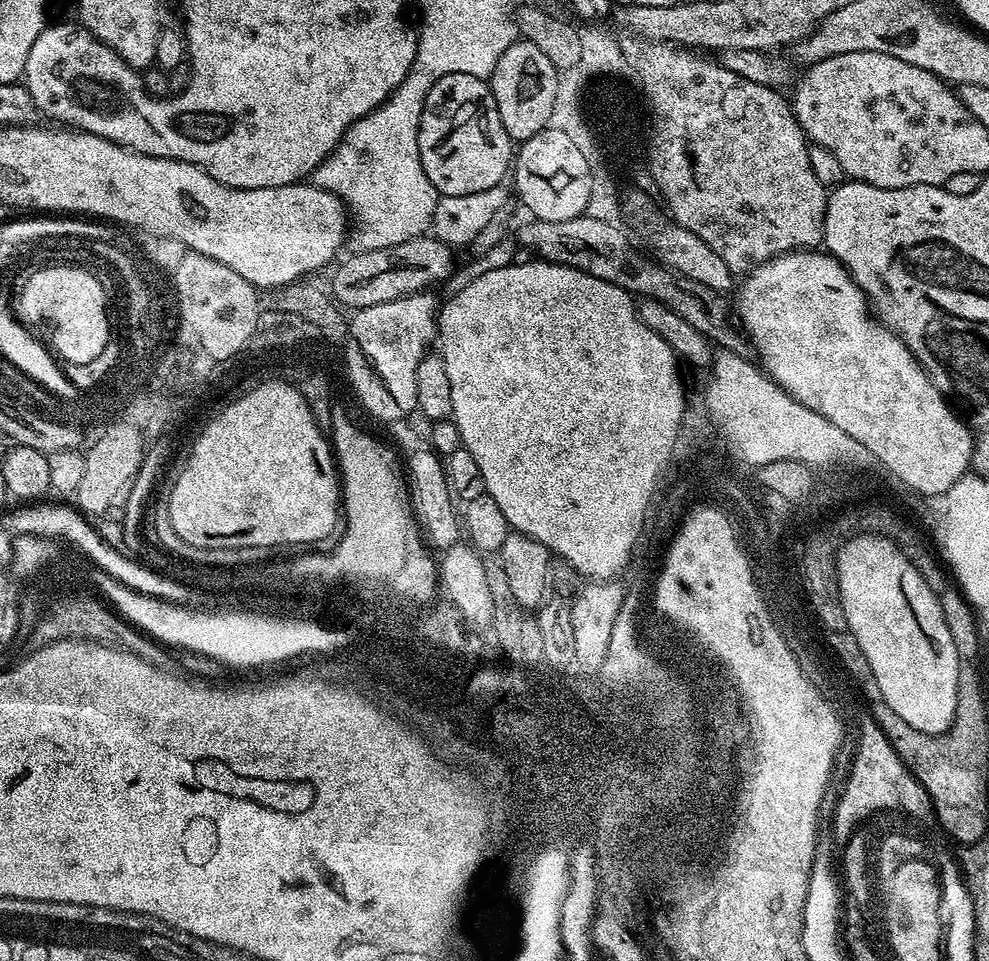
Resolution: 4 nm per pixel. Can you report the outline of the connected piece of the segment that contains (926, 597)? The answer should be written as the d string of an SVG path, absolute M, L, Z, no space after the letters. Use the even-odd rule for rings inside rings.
M856 534L845 541L837 554L837 588L840 591L840 611L842 613L843 623L846 628L852 632L852 640L862 650L870 670L874 674L874 682L878 682L880 691L880 700L887 711L893 712L903 722L908 724L914 730L922 731L926 735L942 737L948 731L952 720L952 710L958 700L958 674L959 674L959 656L958 650L954 646L954 638L950 634L950 626L946 626L946 618L942 614L942 606L930 590L926 578L915 568L904 552L900 552L895 544L886 537L875 534Z

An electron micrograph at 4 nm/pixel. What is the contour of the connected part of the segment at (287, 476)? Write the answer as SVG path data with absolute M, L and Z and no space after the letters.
M273 379L268 383L263 383L257 385L256 388L250 389L242 396L238 396L231 401L223 410L217 411L220 412L216 417L213 418L212 421L209 422L208 425L205 426L204 429L200 432L200 437L197 438L196 441L192 444L192 453L188 456L188 461L184 464L184 469L181 470L180 473L176 476L176 481L172 484L172 493L169 496L166 496L166 501L168 503L169 508L169 516L170 522L173 523L174 530L177 531L177 534L182 540L188 543L192 547L250 547L250 546L258 546L258 547L266 547L269 550L275 550L279 544L310 544L306 546L316 546L319 540L324 540L328 535L331 534L332 531L336 528L336 516L338 520L338 505L342 500L342 488L338 483L338 465L334 459L333 449L330 447L329 441L326 439L325 433L324 436L320 433L320 428L316 425L316 420L312 417L313 409L310 407L306 401L304 401L303 391L299 387L291 388L290 385L284 384L285 381L283 379Z

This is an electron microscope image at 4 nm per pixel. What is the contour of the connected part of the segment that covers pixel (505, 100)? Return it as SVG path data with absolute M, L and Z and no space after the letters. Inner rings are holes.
M517 38L502 58L498 58L498 66L494 66L490 77L490 87L498 106L498 118L502 118L502 126L506 126L506 134L512 141L529 140L548 127L554 98L562 88L560 76L554 62L550 62L534 42L523 38Z

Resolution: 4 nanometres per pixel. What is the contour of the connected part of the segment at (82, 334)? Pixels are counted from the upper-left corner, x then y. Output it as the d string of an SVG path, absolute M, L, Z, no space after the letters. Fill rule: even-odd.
M61 262L57 268L40 268L21 283L23 293L16 296L19 323L36 333L64 364L81 364L98 358L107 345L104 320L108 317L99 278L87 267Z

